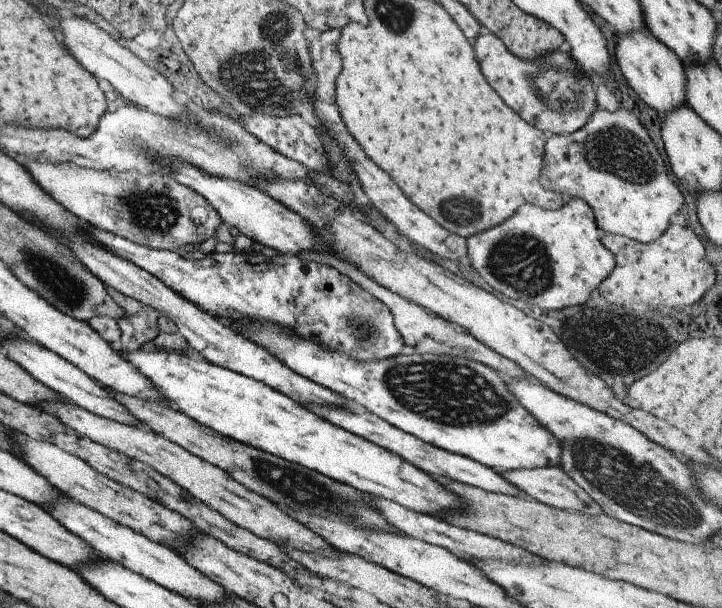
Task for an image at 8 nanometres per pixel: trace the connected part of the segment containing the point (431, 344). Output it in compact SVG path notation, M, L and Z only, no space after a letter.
M305 251L298 253L297 256L305 260L317 261L318 263L335 267L340 273L347 275L355 284L358 284L362 289L365 289L371 296L378 298L389 309L395 328L401 335L409 352L463 357L487 365L489 368L496 370L505 379L520 381L521 379L526 378L527 374L524 370L520 366L517 366L512 360L497 354L493 349L485 346L481 341L475 340L475 337L471 336L465 330L456 327L452 323L448 323L437 315L431 314L431 312L428 312L423 307L405 300L397 293L392 293L390 290L383 288L381 285L373 282L368 276L365 276L361 271L358 271L353 265L346 263L345 261L340 261L329 253Z

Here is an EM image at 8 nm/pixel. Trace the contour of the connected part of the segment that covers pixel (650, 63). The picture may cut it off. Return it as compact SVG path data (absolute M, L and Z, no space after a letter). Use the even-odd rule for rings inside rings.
M646 27L627 34L619 34L614 44L614 56L621 74L627 84L635 90L635 94L653 108L660 117L679 105L685 105L684 100L684 66L675 53L660 43Z

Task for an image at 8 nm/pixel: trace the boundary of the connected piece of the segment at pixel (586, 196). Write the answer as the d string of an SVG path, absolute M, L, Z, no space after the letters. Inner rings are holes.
M597 108L579 130L566 136L552 135L544 142L538 181L545 190L558 192L564 199L584 200L591 207L595 224L603 232L648 243L666 231L669 216L676 214L683 204L681 192L667 178L667 164L663 161L643 125L629 110L619 108L613 112Z

